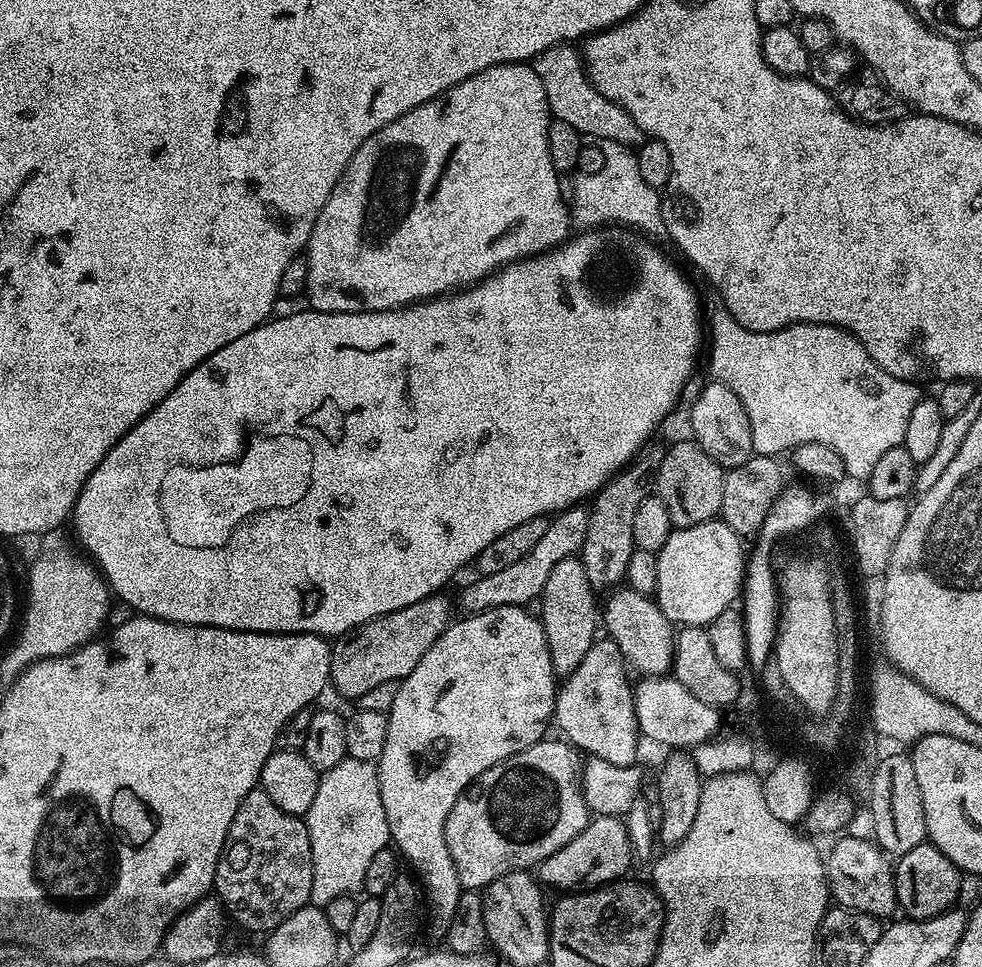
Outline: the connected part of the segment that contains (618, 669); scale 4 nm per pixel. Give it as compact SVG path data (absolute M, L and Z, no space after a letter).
M608 636L594 640L582 662L559 685L553 712L555 725L558 724L561 735L574 748L614 766L628 766L638 760L640 735L634 710L634 688L626 674L628 668L618 644Z

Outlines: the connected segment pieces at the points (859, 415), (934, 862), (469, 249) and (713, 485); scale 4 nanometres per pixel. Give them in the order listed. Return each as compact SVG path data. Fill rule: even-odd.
M716 306L712 317L709 320L707 317L706 336L707 339L708 336L712 339L712 345L709 348L707 345L706 348L708 368L712 371L711 379L730 386L730 390L734 390L734 394L738 394L738 398L742 398L742 406L746 406L746 414L750 417L750 434L754 434L752 450L755 455L779 457L780 452L787 453L802 442L825 443L842 458L842 466L845 467L847 475L856 479L853 481L864 482L867 481L870 470L874 470L878 458L882 458L882 454L886 454L886 450L894 450L903 445L906 438L906 422L910 422L910 413L914 410L917 402L921 400L922 392L916 389L919 387L913 381L899 380L894 378L894 374L886 374L886 370L882 370L882 366L878 366L878 362L874 362L874 358L870 358L866 346L862 346L862 342L853 332L847 332L846 329L833 324L792 324L788 328L773 332L755 332L742 327L723 306Z
M930 842L914 846L914 850L906 850L895 861L896 902L899 911L909 920L925 920L941 916L957 903L960 896L960 869Z
M499 64L490 66L446 90L438 98L402 114L394 122L382 126L350 158L344 167L342 178L334 186L326 206L316 219L314 230L308 239L308 287L306 295L309 305L318 312L381 312L391 308L407 308L409 304L419 304L433 296L451 294L457 290L471 288L493 272L515 260L527 260L529 256L539 256L560 247L569 239L570 208L562 200L559 190L560 173L556 171L548 149L548 121L550 119L546 90L532 66L518 64Z
M691 438L680 440L673 448L669 447L665 451L662 466L656 471L654 492L655 495L662 498L662 502L666 502L666 510L670 510L673 529L698 526L702 522L715 520L719 517L720 507L722 506L724 474L725 469L721 468L718 462L714 462L714 458L710 458L710 454L706 454L706 450L702 450L702 446L698 446L695 440Z

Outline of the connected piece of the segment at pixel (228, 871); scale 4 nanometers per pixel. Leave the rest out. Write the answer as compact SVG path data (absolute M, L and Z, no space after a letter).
M254 790L246 794L238 814L234 814L234 822L230 822L216 867L214 892L227 915L252 932L273 932L294 910L311 901L313 878L307 823L299 816L278 810L265 792Z

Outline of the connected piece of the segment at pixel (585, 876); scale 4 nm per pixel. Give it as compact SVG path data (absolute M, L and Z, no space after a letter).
M597 816L589 819L588 825L562 850L554 850L538 866L538 880L541 885L549 884L560 890L587 890L599 888L629 875L628 867L634 864L632 847L623 819L618 816Z

